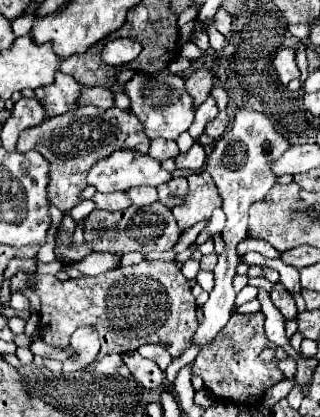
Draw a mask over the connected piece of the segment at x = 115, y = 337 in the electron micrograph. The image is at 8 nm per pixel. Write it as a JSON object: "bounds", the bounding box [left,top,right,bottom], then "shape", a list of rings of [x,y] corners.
{"bounds":[27,262,199,358],"shape":[[[147,262],[135,266],[121,266],[117,270],[99,274],[99,276],[81,276],[75,280],[59,282],[55,276],[41,276],[41,274],[27,274],[31,280],[35,280],[35,292],[41,298],[41,312],[39,312],[39,336],[51,344],[51,346],[69,346],[71,334],[79,326],[95,326],[101,338],[101,352],[103,354],[125,354],[131,350],[137,350],[139,346],[151,342],[161,344],[169,350],[173,358],[179,358],[189,346],[191,338],[199,326],[195,310],[195,298],[191,294],[189,280],[181,274],[181,270],[175,266],[175,262]]]}

